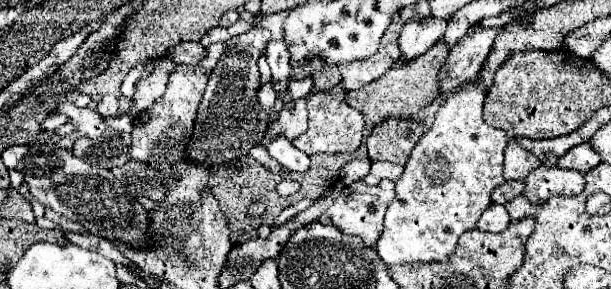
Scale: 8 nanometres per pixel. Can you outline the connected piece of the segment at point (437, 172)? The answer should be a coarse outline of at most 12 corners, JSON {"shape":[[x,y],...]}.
{"shape":[[485,88],[439,106],[377,252],[445,262],[505,182]]}

